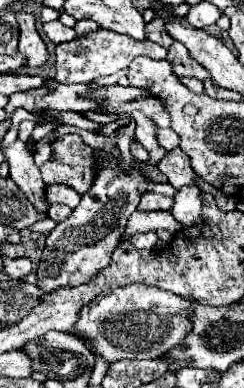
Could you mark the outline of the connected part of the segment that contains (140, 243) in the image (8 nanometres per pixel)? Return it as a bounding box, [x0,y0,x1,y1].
[130,233,158,249]

